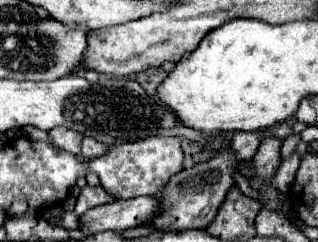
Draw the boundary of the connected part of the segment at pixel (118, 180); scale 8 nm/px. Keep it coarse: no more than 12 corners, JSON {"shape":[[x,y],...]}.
{"shape":[[179,137],[117,143],[91,159],[117,199],[159,195],[183,169]]}

